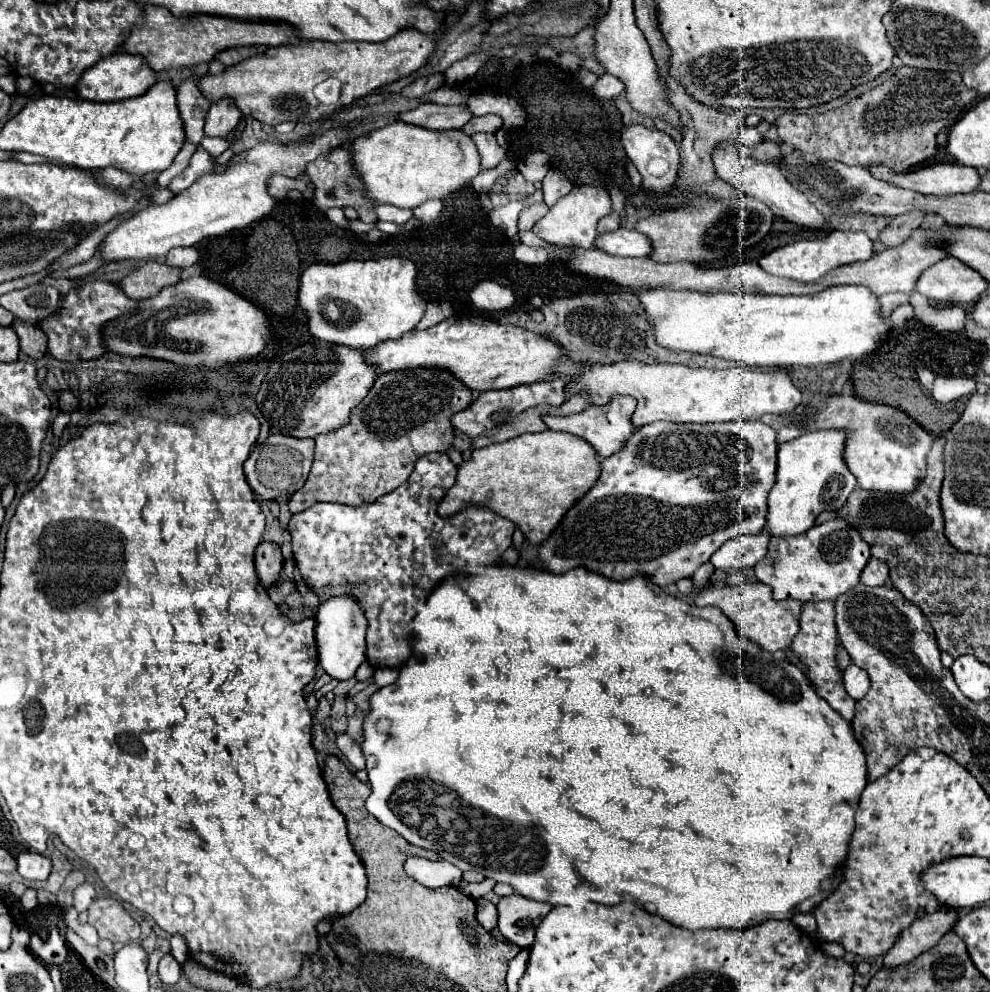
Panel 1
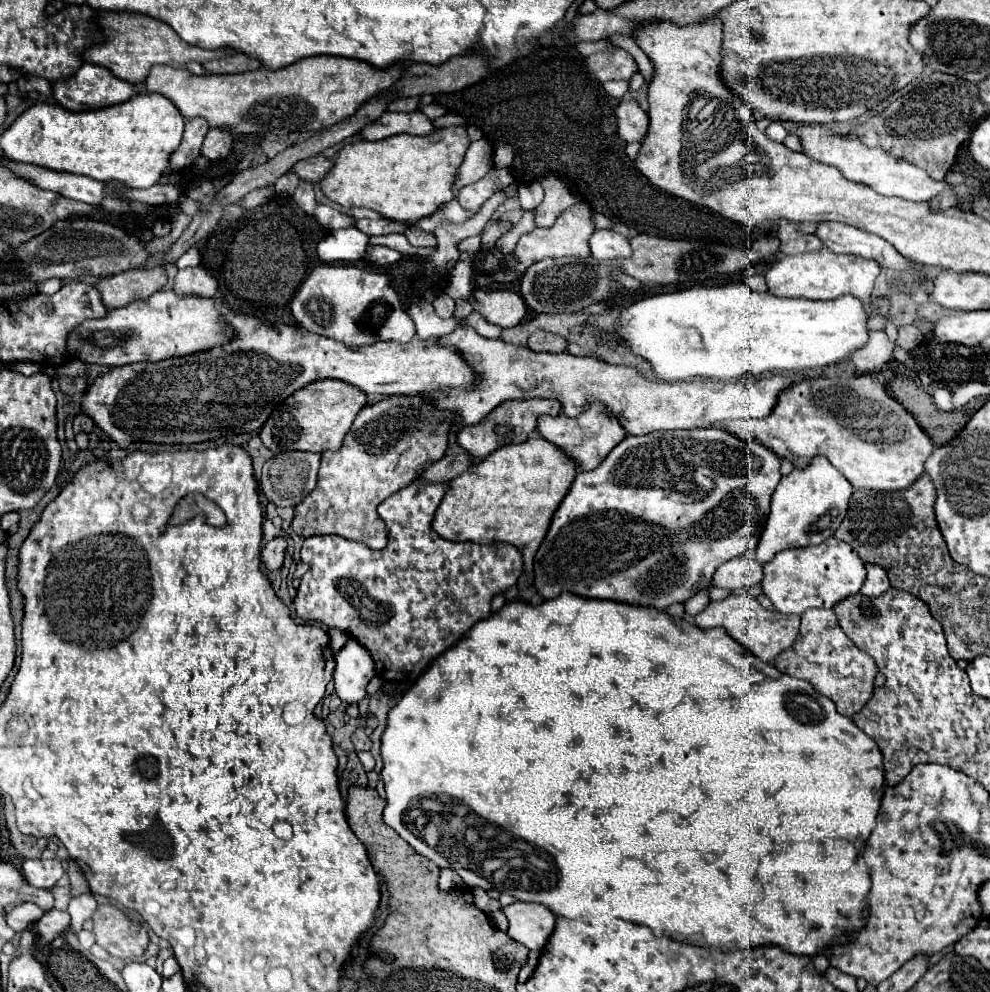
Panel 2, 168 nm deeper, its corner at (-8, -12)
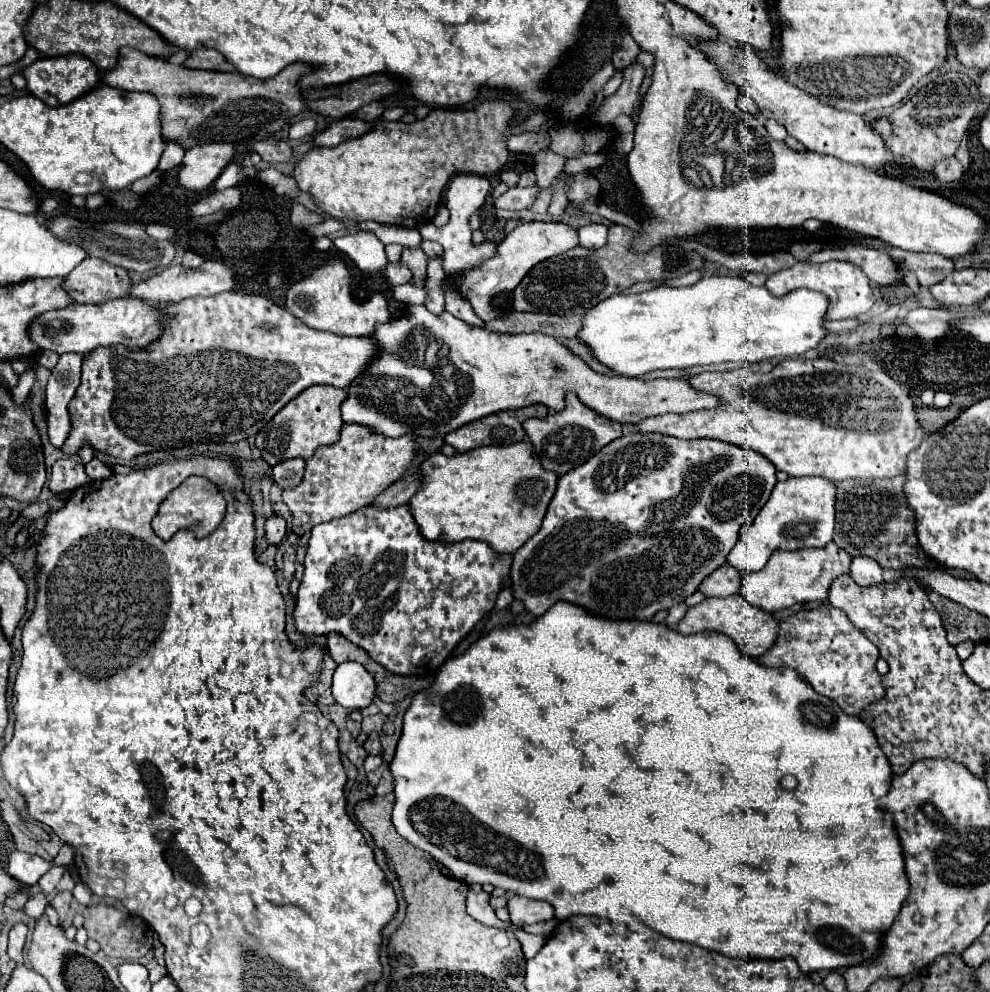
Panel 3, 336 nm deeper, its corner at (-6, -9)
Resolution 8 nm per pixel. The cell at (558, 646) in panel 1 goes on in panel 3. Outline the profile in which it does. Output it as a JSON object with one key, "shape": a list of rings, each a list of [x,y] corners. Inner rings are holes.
{"shape":[[[557,602],[553,604],[543,616],[535,618],[531,624],[503,624],[493,628],[489,634],[481,636],[477,642],[473,642],[463,654],[449,658],[437,672],[433,684],[421,692],[417,692],[403,716],[403,732],[397,742],[397,750],[391,762],[391,776],[393,776],[393,794],[395,794],[395,808],[391,814],[391,820],[397,828],[397,832],[415,848],[429,852],[439,864],[449,868],[449,872],[467,884],[493,884],[495,888],[503,888],[507,892],[521,894],[525,898],[543,900],[549,902],[555,908],[555,916],[559,920],[567,916],[578,914],[586,916],[599,916],[607,918],[609,932],[627,928],[631,932],[639,930],[655,930],[655,934],[669,936],[671,940],[689,942],[731,958],[785,958],[793,956],[799,964],[799,968],[807,974],[819,972],[819,970],[835,970],[835,968],[847,968],[853,964],[861,964],[871,960],[879,950],[879,938],[881,934],[891,926],[895,916],[899,914],[901,902],[907,898],[907,876],[903,872],[903,854],[899,840],[895,836],[895,828],[891,818],[877,808],[877,792],[889,792],[891,784],[891,766],[885,758],[883,750],[877,744],[875,734],[871,728],[867,728],[857,716],[845,714],[831,698],[817,694],[811,684],[801,680],[797,672],[791,672],[787,668],[767,668],[751,658],[747,658],[743,652],[739,652],[739,646],[725,634],[719,632],[701,632],[683,636],[677,630],[669,628],[667,624],[657,622],[643,622],[643,620],[611,620],[611,618],[599,618],[591,614],[589,610],[575,606],[571,602]]]}

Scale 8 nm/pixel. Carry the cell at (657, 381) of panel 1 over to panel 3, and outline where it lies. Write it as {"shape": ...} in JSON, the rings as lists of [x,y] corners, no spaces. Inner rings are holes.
{"shape":[[[423,304],[411,306],[409,312],[395,322],[379,324],[373,338],[383,344],[383,356],[371,364],[371,368],[347,388],[349,398],[341,406],[341,414],[345,422],[357,422],[371,426],[375,432],[383,432],[385,436],[399,438],[407,432],[415,436],[445,436],[457,430],[463,424],[473,420],[485,418],[489,414],[501,410],[517,410],[529,404],[545,404],[549,410],[563,410],[565,408],[565,394],[575,392],[583,404],[591,410],[607,416],[609,420],[617,420],[619,424],[637,424],[645,418],[661,416],[661,414],[683,414],[693,410],[711,410],[719,406],[719,398],[707,392],[695,390],[683,378],[657,378],[657,380],[639,380],[627,376],[607,376],[591,370],[579,356],[571,354],[559,340],[547,334],[497,334],[483,328],[475,328],[465,324],[463,320],[455,318],[449,312],[431,314]],[[417,328],[423,328],[431,334],[431,338],[439,344],[437,352],[437,366],[429,368],[421,360],[409,360],[405,356],[411,336]]]}

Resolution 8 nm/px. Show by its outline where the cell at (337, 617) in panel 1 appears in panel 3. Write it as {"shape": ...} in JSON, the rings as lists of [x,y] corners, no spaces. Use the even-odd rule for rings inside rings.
{"shape":[[[343,662],[333,674],[333,698],[351,710],[365,708],[375,696],[373,676],[359,662]]]}

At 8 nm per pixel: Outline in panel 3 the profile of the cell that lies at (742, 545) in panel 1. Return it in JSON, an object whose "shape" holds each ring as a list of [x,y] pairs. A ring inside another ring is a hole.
{"shape":[[[723,564],[723,568],[717,568],[715,572],[711,572],[711,576],[707,576],[707,580],[703,580],[699,590],[705,596],[725,598],[739,592],[741,580],[743,580],[743,572],[739,572],[731,564]]]}

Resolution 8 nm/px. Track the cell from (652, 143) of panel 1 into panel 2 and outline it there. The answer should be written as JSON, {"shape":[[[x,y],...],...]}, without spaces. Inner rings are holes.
{"shape":[[[623,99],[615,107],[615,117],[617,117],[617,133],[621,135],[623,141],[641,143],[645,139],[649,117],[635,99]]]}

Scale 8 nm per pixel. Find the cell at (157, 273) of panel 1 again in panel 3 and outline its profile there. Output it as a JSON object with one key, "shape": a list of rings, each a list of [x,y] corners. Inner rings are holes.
{"shape":[[[85,258],[63,282],[63,288],[67,288],[69,296],[79,304],[99,304],[99,302],[107,302],[113,298],[125,298],[129,296],[131,286],[133,286],[133,280],[125,268],[111,266],[95,258]]]}

